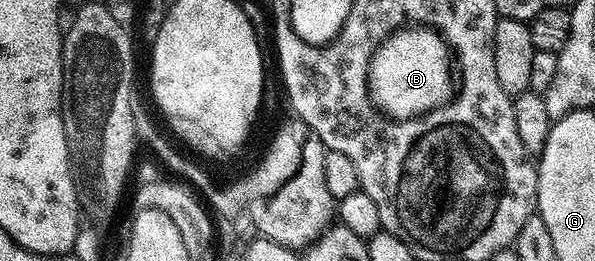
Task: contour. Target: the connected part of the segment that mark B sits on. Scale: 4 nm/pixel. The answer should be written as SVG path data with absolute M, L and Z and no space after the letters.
M408 33L396 37L388 45L390 47L386 47L384 51L377 49L368 73L368 80L376 89L378 99L384 101L382 105L398 115L408 115L416 109L432 105L446 85L444 51L436 37L428 33Z

